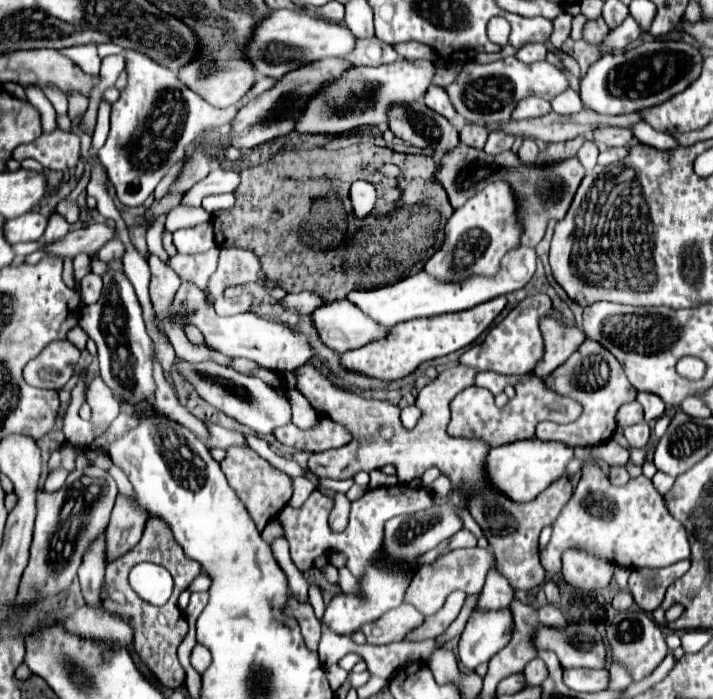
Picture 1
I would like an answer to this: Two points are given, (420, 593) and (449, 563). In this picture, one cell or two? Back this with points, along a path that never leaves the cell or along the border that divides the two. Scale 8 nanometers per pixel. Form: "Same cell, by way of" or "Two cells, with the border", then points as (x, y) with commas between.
Same cell, by way of (435, 580)

